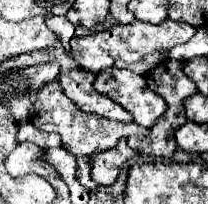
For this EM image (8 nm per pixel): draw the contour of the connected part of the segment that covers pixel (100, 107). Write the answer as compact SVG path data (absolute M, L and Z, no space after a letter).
M73 68L73 70L65 70L59 74L61 90L83 112L91 112L91 114L117 120L117 122L131 122L133 116L125 108L115 104L111 98L105 98L99 92L95 92L93 80L95 80L95 74L83 68Z

